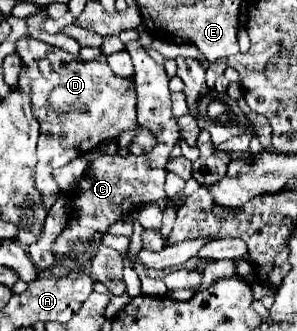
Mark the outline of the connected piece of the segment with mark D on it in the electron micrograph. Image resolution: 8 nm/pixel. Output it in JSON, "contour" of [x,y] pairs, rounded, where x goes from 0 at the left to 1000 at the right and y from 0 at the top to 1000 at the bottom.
{"contour":[[[84,109],[57,127],[57,157],[77,181],[77,208],[57,260],[64,260],[71,278],[104,290],[111,344],[135,372],[135,411],[125,432],[125,477],[131,483],[125,483],[111,535],[158,628],[178,622],[178,610],[199,586],[199,562],[172,529],[175,511],[205,508],[226,489],[253,483],[266,474],[266,459],[300,459],[327,435],[380,423],[401,405],[414,405],[421,393],[461,393],[441,441],[428,447],[441,465],[475,465],[495,441],[508,441],[508,429],[522,429],[522,417],[508,417],[508,405],[495,405],[461,375],[461,356],[455,356],[455,248],[448,248],[448,236],[387,230],[374,218],[374,205],[360,199],[354,169],[327,169],[320,181],[279,184],[202,145],[165,139],[138,121],[118,121],[104,109]]]}

